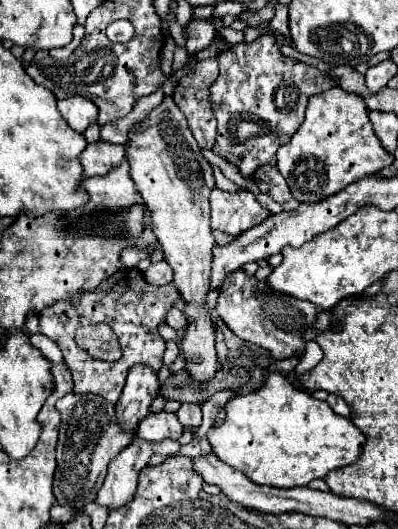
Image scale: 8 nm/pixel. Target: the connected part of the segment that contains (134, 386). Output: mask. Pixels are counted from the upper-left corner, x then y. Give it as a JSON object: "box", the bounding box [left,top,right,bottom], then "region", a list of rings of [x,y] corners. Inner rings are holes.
{"box":[117,365,159,429],"region":[[[147,365],[131,367],[127,375],[125,389],[117,401],[117,419],[125,429],[135,429],[135,425],[147,417],[151,411],[151,401],[157,397],[159,379],[157,373]]]}

